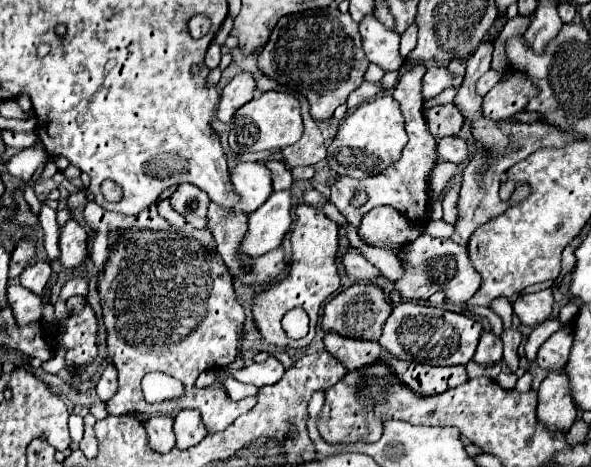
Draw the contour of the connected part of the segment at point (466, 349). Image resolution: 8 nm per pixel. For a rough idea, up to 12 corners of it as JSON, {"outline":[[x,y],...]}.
{"outline":[[409,300],[379,344],[399,360],[467,364],[483,326]]}

